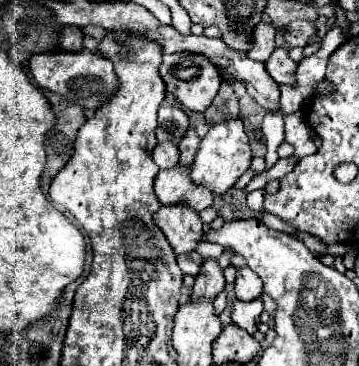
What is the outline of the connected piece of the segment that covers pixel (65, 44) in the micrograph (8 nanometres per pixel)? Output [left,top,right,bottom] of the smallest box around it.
[58,27,82,51]

